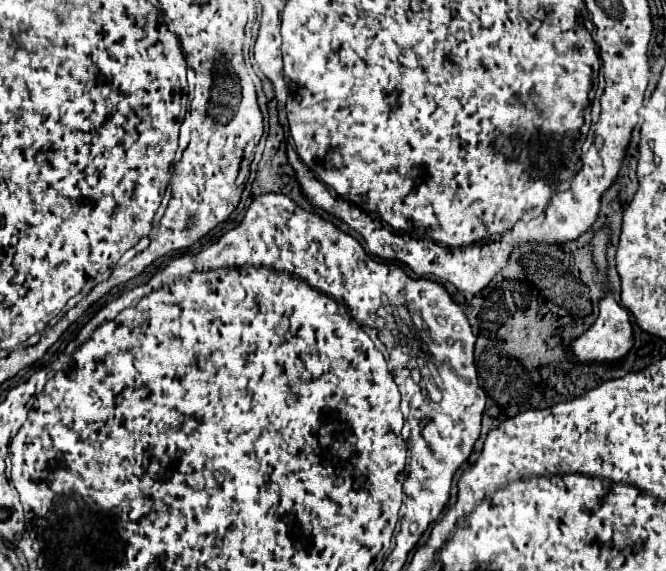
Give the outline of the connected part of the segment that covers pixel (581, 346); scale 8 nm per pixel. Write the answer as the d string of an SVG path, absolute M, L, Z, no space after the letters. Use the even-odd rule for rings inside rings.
M605 290L601 302L599 302L599 318L593 324L593 328L589 328L583 336L579 336L573 344L571 350L577 356L577 360L581 362L605 362L605 360L617 360L621 356L625 356L633 346L633 330L631 330L631 322L629 322L629 314L627 310L615 300L611 290Z

